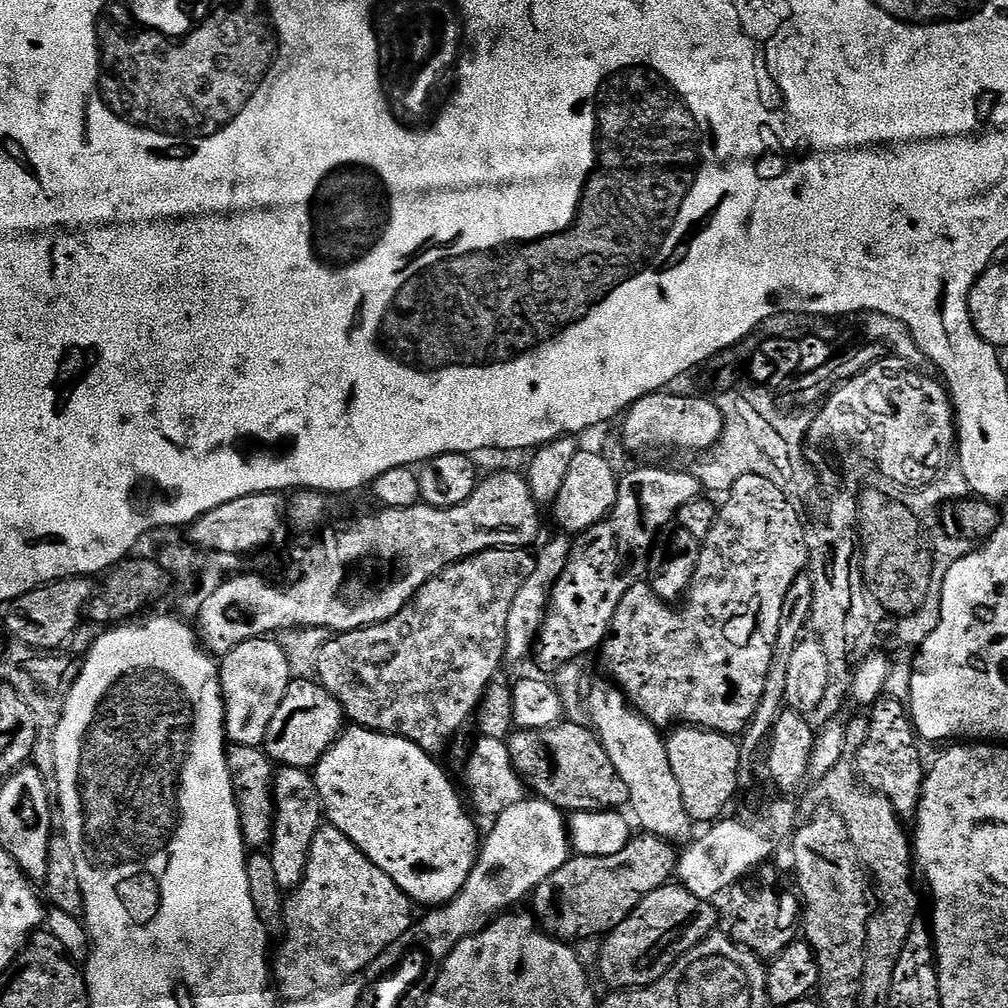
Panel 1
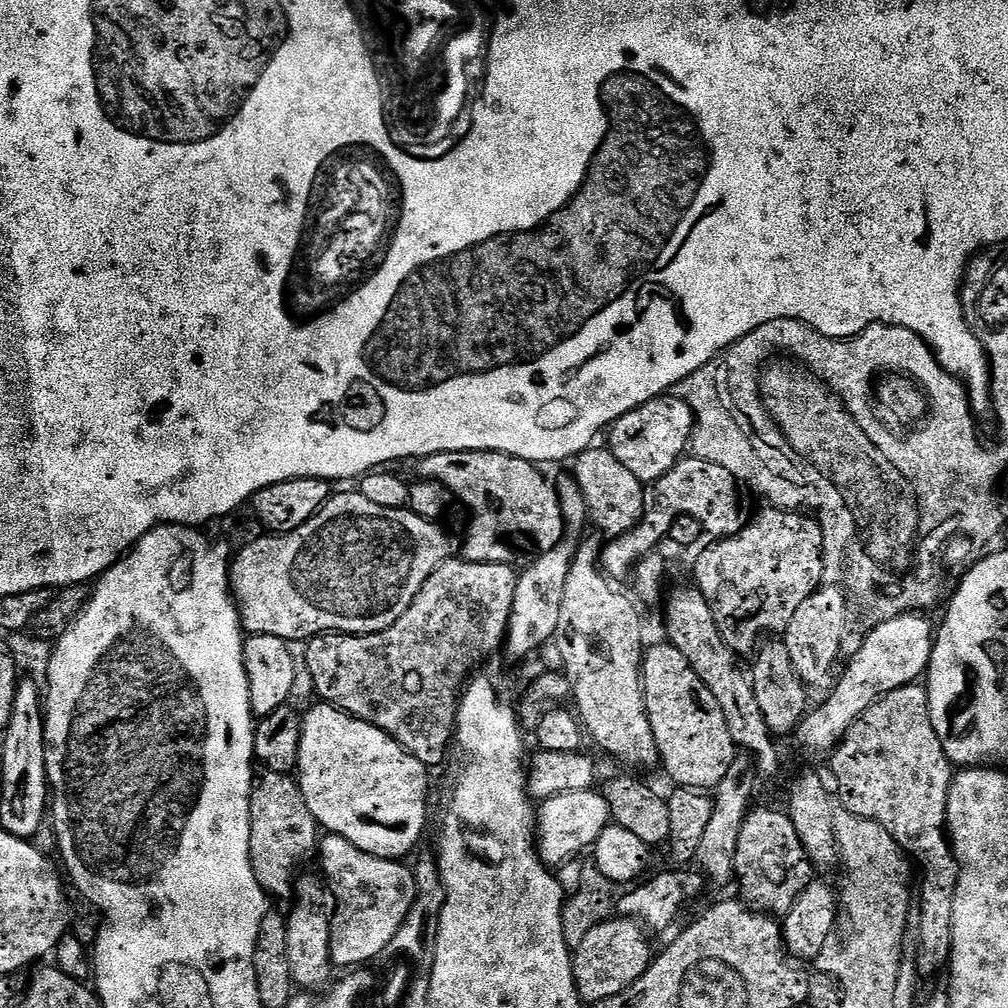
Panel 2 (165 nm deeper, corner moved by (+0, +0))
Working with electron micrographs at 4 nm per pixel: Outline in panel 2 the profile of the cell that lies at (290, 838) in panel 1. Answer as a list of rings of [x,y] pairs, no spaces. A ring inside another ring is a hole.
[[[305,871],[294,885],[296,905],[286,919],[286,958],[290,958],[293,985],[300,990],[324,990],[333,979],[332,920],[336,917],[336,899],[319,875]]]

